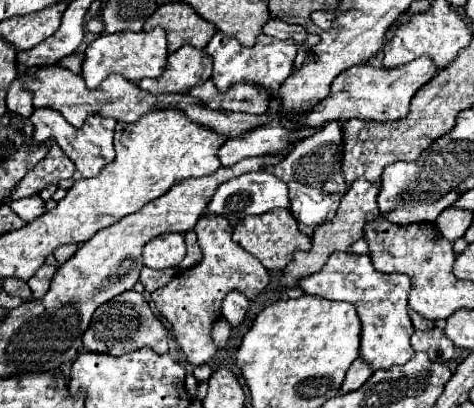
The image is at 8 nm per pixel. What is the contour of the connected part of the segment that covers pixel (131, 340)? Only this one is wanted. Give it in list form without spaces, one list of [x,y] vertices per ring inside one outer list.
[[[125,291],[113,301],[101,305],[97,313],[93,313],[93,321],[83,335],[83,347],[85,351],[97,351],[97,353],[109,353],[109,355],[125,355],[127,351],[151,347],[155,353],[163,355],[169,351],[167,339],[169,339],[167,329],[151,313],[145,297],[137,291]]]

